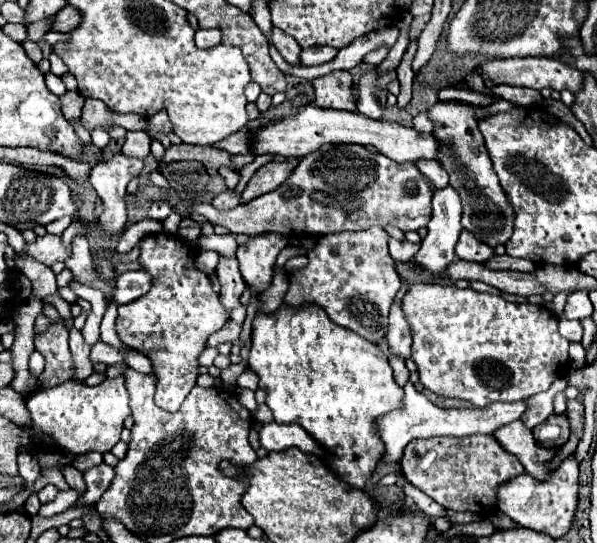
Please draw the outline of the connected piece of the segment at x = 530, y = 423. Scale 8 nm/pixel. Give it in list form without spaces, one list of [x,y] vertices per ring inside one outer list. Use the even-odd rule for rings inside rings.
[[[558,379],[548,391],[529,397],[527,403],[531,405],[528,407],[528,413],[522,415],[522,423],[524,423],[528,429],[536,427],[538,423],[544,423],[544,421],[548,419],[548,415],[552,413],[552,399],[554,399],[554,395],[560,393],[560,391],[564,391],[566,385],[568,385],[568,383],[566,383],[564,379]]]

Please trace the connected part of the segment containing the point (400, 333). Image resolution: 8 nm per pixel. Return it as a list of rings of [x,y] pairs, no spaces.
[[[392,303],[390,309],[390,329],[388,329],[388,349],[394,355],[402,355],[404,359],[410,357],[410,345],[412,345],[412,333],[410,333],[410,325],[404,317],[402,305],[400,303]]]

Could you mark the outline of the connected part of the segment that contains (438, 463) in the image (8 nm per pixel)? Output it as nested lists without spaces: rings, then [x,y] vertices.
[[[494,435],[416,439],[404,449],[400,465],[406,481],[436,503],[452,511],[470,511],[478,515],[496,513],[496,485],[524,473],[520,461],[504,451]]]

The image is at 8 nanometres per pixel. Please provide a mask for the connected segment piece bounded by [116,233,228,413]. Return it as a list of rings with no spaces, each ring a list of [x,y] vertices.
[[[166,233],[144,237],[140,263],[156,281],[144,297],[120,305],[116,319],[116,333],[122,343],[150,359],[152,373],[156,375],[154,401],[160,409],[170,413],[180,409],[184,397],[196,385],[198,357],[206,349],[208,337],[228,321],[226,309],[212,291],[210,277],[194,267],[194,255],[196,251],[186,247],[182,239],[174,239]]]

